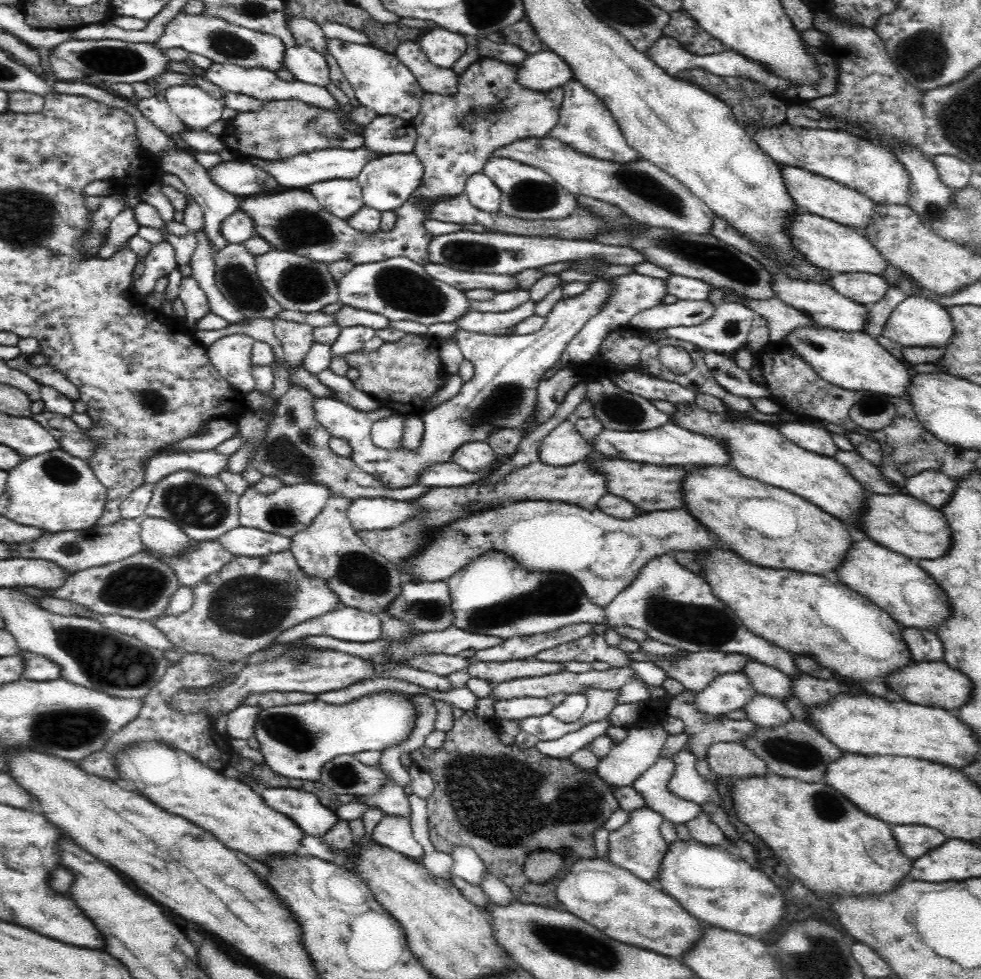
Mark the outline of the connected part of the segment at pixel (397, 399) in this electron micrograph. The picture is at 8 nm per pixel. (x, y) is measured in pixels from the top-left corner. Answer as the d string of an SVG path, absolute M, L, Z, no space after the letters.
M407 334L400 341L382 343L378 350L358 350L344 355L348 368L359 372L352 384L373 395L380 406L390 408L397 415L407 417L424 411L425 403L438 390L444 374L439 357L439 340L424 335Z

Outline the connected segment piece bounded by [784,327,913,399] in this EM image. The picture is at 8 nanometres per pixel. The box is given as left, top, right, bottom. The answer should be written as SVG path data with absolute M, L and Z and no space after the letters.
M804 327L791 332L784 340L814 372L830 384L852 391L870 391L887 397L907 398L913 375L905 365L890 354L875 338L866 333L845 333L824 327Z

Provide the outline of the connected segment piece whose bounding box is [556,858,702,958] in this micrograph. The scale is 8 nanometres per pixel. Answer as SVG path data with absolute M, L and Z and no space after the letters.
M596 858L576 861L560 880L556 896L566 906L568 913L596 926L606 936L618 942L654 950L662 956L680 958L702 938L698 918L688 914L682 905L678 905L657 885L642 881L609 860Z

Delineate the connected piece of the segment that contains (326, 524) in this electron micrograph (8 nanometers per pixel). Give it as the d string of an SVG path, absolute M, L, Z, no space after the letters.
M330 497L322 510L304 530L292 537L291 548L298 567L308 577L320 578L334 591L339 606L352 607L358 610L378 614L384 621L381 639L398 640L408 634L416 634L414 629L404 625L402 621L384 615L384 608L400 594L403 577L396 565L386 560L381 554L370 550L357 536L346 517L350 501L344 497Z

